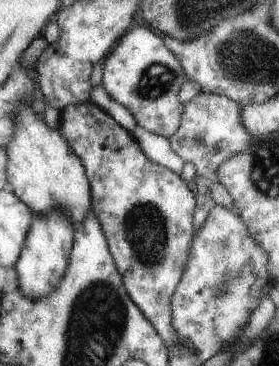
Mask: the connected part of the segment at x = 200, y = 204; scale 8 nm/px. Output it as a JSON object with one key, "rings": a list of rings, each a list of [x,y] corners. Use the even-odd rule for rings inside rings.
{"rings":[[[200,92],[185,104],[180,128],[168,138],[172,151],[184,163],[193,163],[196,168],[196,207],[193,215],[195,231],[204,225],[206,217],[214,208],[212,185],[218,182],[216,173],[220,165],[228,161],[230,157],[242,153],[244,149],[248,149],[255,141],[255,138],[244,129],[240,121],[240,111],[242,111],[242,106],[228,97]]]}

